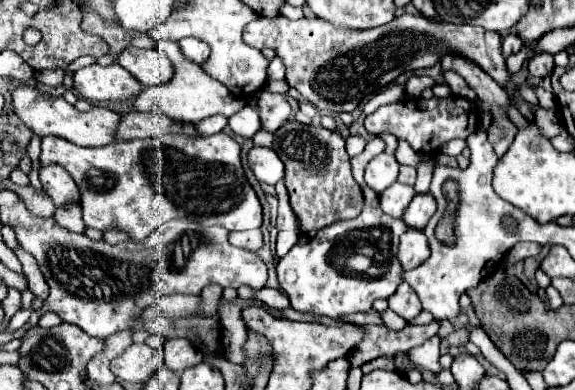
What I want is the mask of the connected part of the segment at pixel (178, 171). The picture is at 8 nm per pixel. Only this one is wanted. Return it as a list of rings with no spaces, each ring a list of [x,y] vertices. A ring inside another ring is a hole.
[[[215,133],[209,137],[165,135],[159,139],[119,141],[107,147],[79,147],[63,137],[47,135],[41,143],[39,161],[41,165],[57,163],[75,179],[81,191],[83,221],[87,227],[99,231],[119,229],[125,231],[131,241],[143,241],[159,225],[181,217],[203,223],[205,227],[223,225],[229,231],[257,229],[263,223],[261,203],[241,167],[241,145],[225,133]]]

